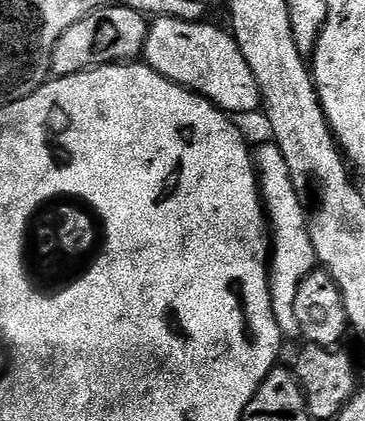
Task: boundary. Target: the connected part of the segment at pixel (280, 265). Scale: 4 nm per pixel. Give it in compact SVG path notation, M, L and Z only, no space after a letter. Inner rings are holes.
M262 145L253 150L252 156L254 168L258 171L268 228L272 234L272 252L268 257L272 311L276 315L276 323L280 323L283 338L298 339L302 337L302 332L300 323L296 323L296 291L300 291L300 283L304 283L306 276L316 268L312 239L306 230L306 208L302 205L296 187L292 187L292 175L288 175L288 163L284 155L280 155L278 145Z

